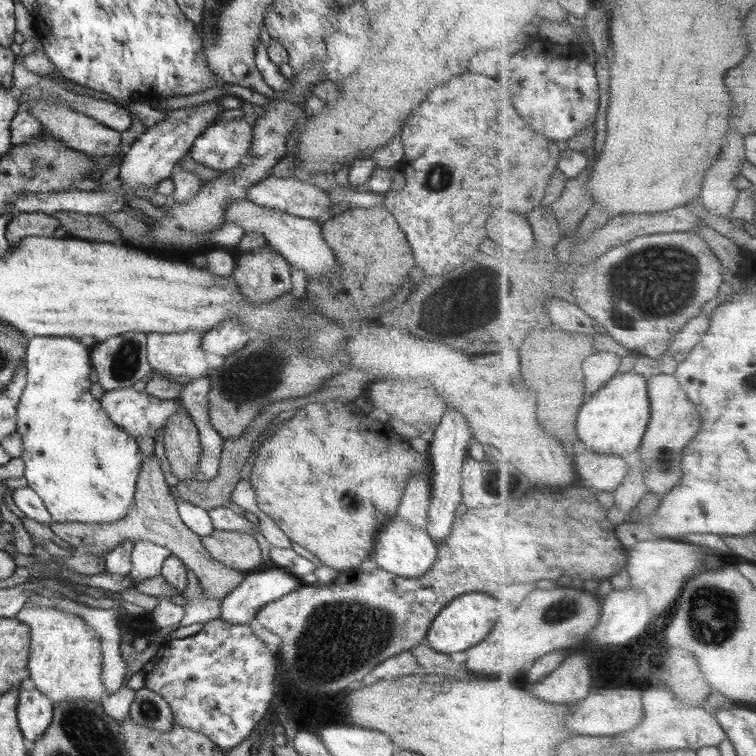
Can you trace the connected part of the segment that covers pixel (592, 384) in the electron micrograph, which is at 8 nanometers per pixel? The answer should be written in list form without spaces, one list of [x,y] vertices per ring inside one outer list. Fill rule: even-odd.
[[[598,351],[588,358],[588,362],[584,366],[584,370],[588,370],[588,373],[584,373],[586,374],[586,402],[598,391],[604,389],[607,386],[607,382],[619,373],[618,370],[622,366],[624,356],[609,351]]]

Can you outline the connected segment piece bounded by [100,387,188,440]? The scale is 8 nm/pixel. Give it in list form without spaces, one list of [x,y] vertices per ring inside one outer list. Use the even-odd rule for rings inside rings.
[[[134,387],[106,391],[100,397],[100,404],[108,413],[110,420],[136,440],[139,436],[150,436],[154,440],[157,438],[157,433],[162,432],[164,425],[168,424],[168,417],[172,417],[174,413],[180,413],[180,411],[188,413],[188,410],[176,399],[160,400],[160,398],[150,396],[146,391],[138,391]]]

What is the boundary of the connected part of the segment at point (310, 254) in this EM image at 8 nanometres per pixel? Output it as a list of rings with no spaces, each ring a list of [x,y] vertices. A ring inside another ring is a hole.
[[[232,200],[226,208],[226,222],[242,225],[245,233],[262,234],[268,245],[278,251],[290,264],[297,264],[310,277],[328,276],[336,268],[336,260],[332,250],[326,245],[321,225],[315,219],[300,218],[282,211],[258,206],[244,200]]]

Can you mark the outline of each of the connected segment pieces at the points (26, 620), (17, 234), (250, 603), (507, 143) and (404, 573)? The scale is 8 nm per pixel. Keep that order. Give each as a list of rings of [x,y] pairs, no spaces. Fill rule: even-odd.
[[[24,603],[15,617],[30,628],[28,684],[40,690],[55,706],[60,702],[96,702],[107,696],[102,681],[103,655],[99,635],[82,619],[56,608]]]
[[[44,212],[17,213],[12,220],[7,223],[5,238],[13,249],[20,243],[22,238],[52,238],[54,231],[56,231],[56,228],[59,226],[60,220]]]
[[[279,567],[246,573],[240,586],[221,600],[218,619],[234,625],[249,624],[260,608],[297,590],[302,581]]]
[[[462,74],[462,76],[454,76],[442,85],[438,85],[426,95],[424,102],[416,108],[416,112],[412,114],[403,125],[400,131],[402,146],[404,146],[404,154],[399,166],[404,177],[406,177],[406,185],[400,191],[388,191],[384,197],[384,206],[396,217],[402,232],[405,232],[407,242],[410,244],[414,254],[415,266],[424,270],[425,276],[440,276],[446,274],[458,266],[462,266],[478,251],[481,247],[489,247],[489,240],[486,232],[486,221],[490,218],[490,213],[496,209],[512,210],[525,215],[537,209],[544,198],[546,198],[546,190],[550,184],[552,174],[558,170],[562,151],[558,148],[556,141],[551,140],[548,136],[540,134],[535,130],[522,115],[519,114],[518,108],[515,106],[513,98],[514,92],[511,82],[507,87],[500,86],[498,80],[488,78],[488,76],[480,76],[480,74]]]
[[[395,517],[390,519],[390,522],[386,522],[376,534],[371,558],[376,560],[378,567],[392,574],[398,574],[401,578],[419,578],[432,568],[436,556],[436,542],[425,528],[404,524],[400,518]]]

